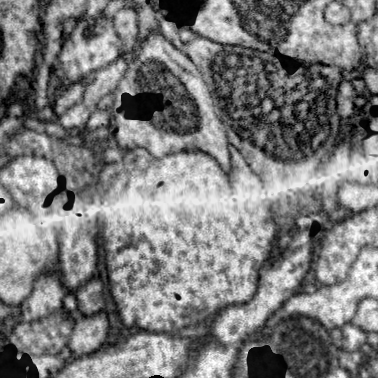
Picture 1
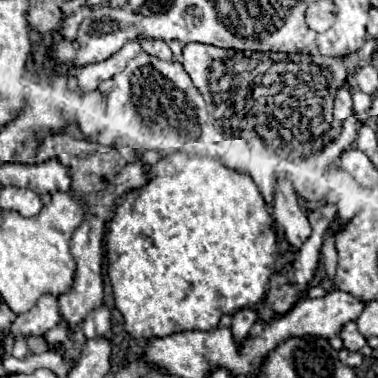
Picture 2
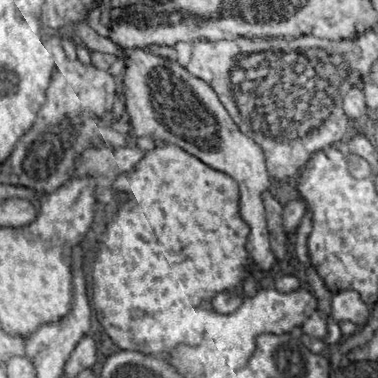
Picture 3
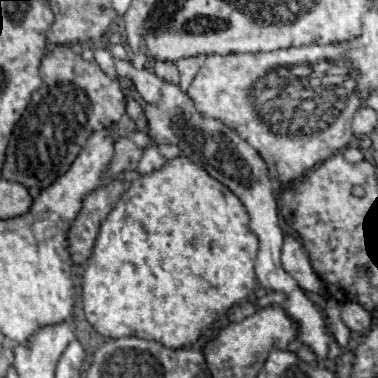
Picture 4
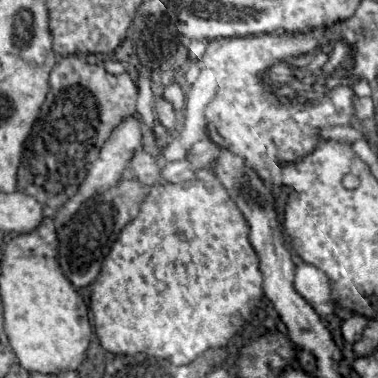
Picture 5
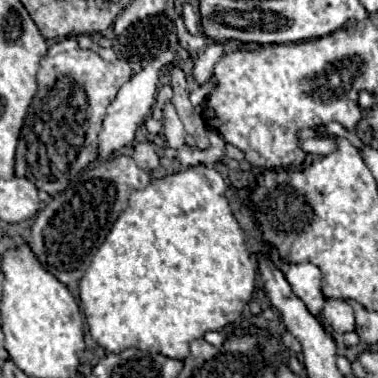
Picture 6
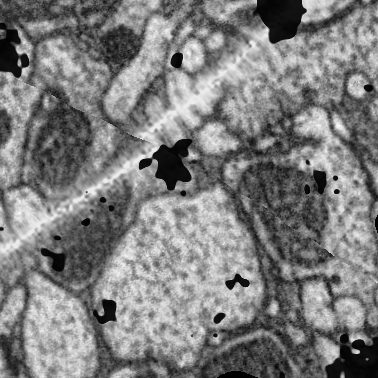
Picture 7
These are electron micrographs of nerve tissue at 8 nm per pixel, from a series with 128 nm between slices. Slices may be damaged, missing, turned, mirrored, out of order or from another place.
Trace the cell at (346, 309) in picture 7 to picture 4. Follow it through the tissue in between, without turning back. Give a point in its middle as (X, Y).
(355, 317)

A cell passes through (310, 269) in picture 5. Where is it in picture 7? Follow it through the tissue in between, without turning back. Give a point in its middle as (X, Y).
(318, 316)

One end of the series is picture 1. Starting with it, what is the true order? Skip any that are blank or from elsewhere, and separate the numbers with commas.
1, 2, 3, 4, 5, 6, 7

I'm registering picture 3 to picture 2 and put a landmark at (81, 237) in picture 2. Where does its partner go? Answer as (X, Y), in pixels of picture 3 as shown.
(70, 247)

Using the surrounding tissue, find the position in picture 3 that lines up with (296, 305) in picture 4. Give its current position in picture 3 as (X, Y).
(289, 294)

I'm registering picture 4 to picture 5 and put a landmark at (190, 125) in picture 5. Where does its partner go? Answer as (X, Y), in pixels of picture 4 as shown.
(182, 113)

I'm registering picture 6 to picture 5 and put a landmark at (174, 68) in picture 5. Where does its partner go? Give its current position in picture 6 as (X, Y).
(166, 56)

